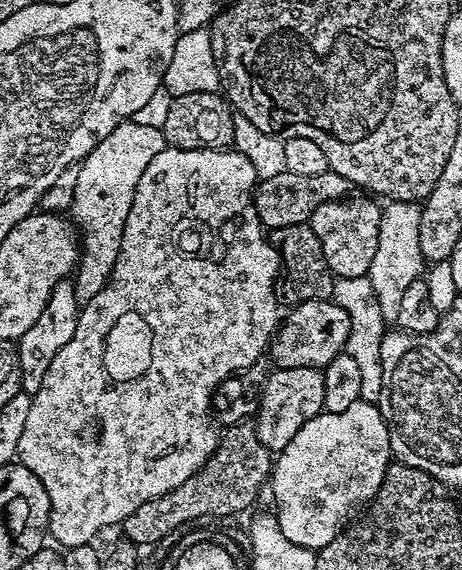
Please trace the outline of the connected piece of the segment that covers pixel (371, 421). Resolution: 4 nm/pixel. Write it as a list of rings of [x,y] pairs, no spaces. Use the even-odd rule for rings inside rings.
[[[359,399],[342,413],[323,410],[316,418],[306,420],[304,426],[300,426],[296,438],[292,438],[286,449],[277,453],[272,464],[274,508],[280,530],[284,530],[284,536],[290,542],[296,542],[296,546],[315,550],[328,546],[328,542],[339,536],[342,529],[373,500],[380,490],[380,482],[384,482],[384,474],[390,463],[390,435],[378,404],[369,404],[366,400]]]

